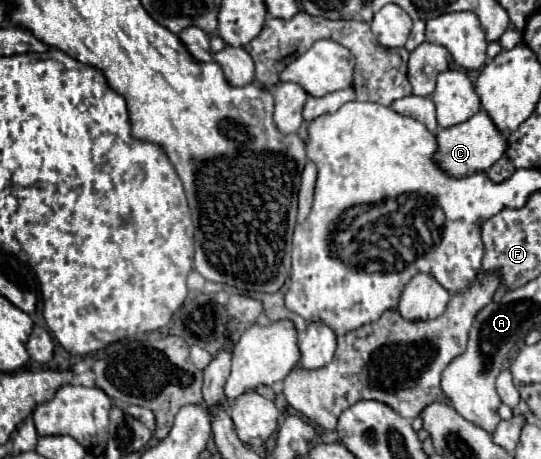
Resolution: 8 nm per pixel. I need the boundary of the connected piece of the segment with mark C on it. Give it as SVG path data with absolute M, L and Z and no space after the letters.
M484 109L460 125L440 129L436 133L436 139L438 139L438 151L436 151L434 159L438 161L438 165L446 173L450 173L454 177L464 177L464 175L472 175L478 171L488 171L508 149L506 137L496 129L494 121L490 119L490 115Z

